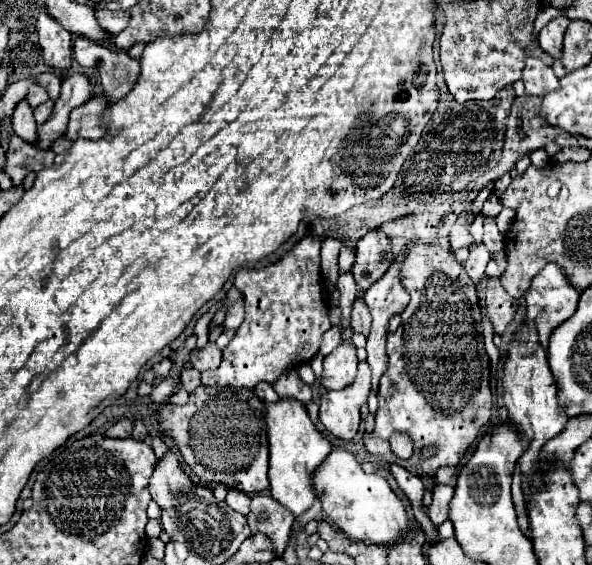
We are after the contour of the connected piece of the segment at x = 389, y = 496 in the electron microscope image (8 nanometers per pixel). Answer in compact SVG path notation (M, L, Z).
M345 448L331 450L327 462L313 472L311 484L315 486L315 494L321 498L325 514L351 540L389 546L411 530L405 506L389 488L387 480L381 474L365 474L355 456Z

